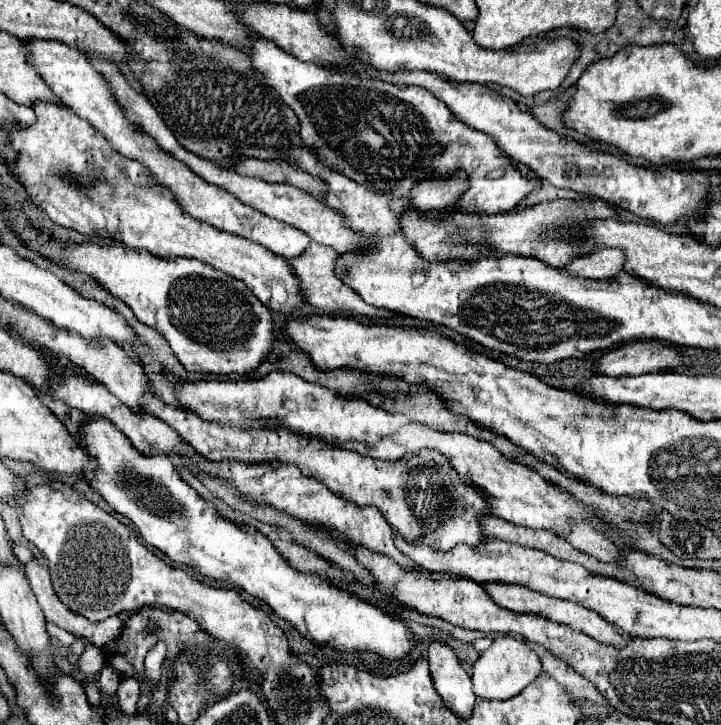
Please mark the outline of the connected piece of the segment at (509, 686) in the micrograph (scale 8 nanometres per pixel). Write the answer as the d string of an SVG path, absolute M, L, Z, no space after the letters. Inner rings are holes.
M499 636L493 644L481 652L479 660L473 666L473 688L479 698L485 700L509 700L517 696L525 686L529 686L541 674L541 662L537 654L529 648L525 640L517 640L507 636Z

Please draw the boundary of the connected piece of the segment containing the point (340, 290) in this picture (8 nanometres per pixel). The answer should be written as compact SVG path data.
M311 242L305 256L293 258L293 262L289 262L289 268L293 270L293 274L297 274L299 280L301 280L301 290L305 290L305 300L307 300L311 306L319 308L321 312L325 312L325 314L333 314L333 312L335 312L335 314L345 314L345 312L349 310L349 312L353 312L353 314L365 314L365 316L371 316L371 318L375 318L375 316L377 316L377 318L395 316L395 314L391 314L391 312L387 312L387 310L379 310L379 308L373 308L373 306L361 302L361 296L359 296L355 290L351 290L347 284L343 284L343 282L335 276L333 266L335 266L337 256L339 256L339 254L337 254L333 248Z

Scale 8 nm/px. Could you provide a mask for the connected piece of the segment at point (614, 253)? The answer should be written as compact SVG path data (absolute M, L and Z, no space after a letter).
M599 250L591 256L573 260L567 266L567 272L575 274L575 276L585 276L585 278L593 278L593 280L607 280L613 274L621 272L623 268L623 260L625 256L621 254L621 250Z

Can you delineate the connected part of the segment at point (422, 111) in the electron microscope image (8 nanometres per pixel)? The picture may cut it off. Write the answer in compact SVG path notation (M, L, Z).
M257 38L249 50L253 66L261 70L265 82L277 90L287 106L291 106L301 122L303 142L315 150L319 160L355 180L357 184L371 186L377 192L409 198L411 188L421 182L427 174L437 172L439 176L449 176L455 170L463 168L469 176L469 190L459 200L461 212L479 212L479 214L499 214L513 210L527 194L535 188L535 180L525 180L519 166L509 158L495 142L493 136L477 132L457 120L451 110L439 102L429 90L421 86L395 86L383 80L373 80L357 74L323 70L311 62L301 62L293 54L287 54L271 40Z

